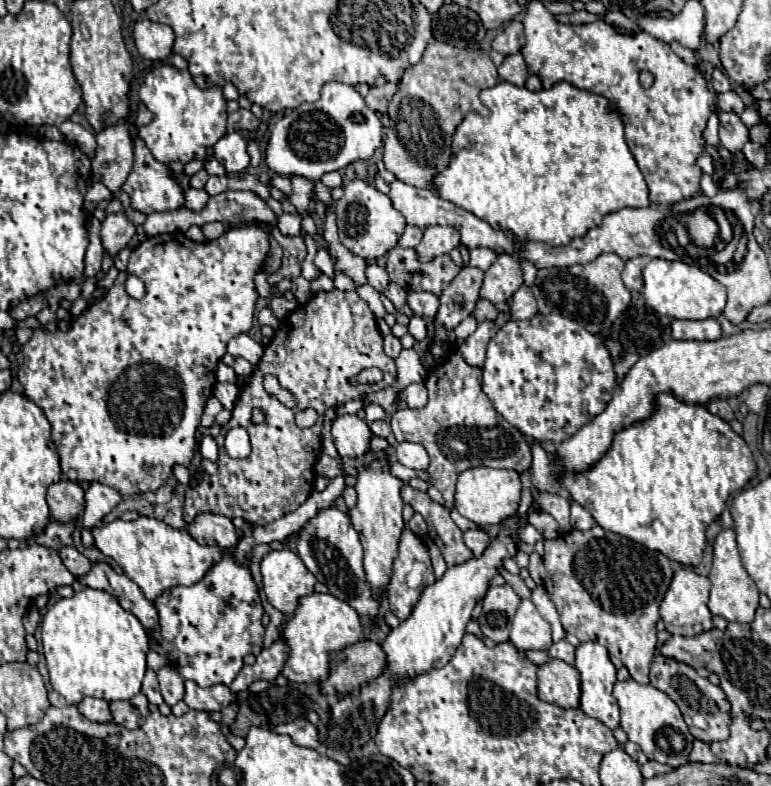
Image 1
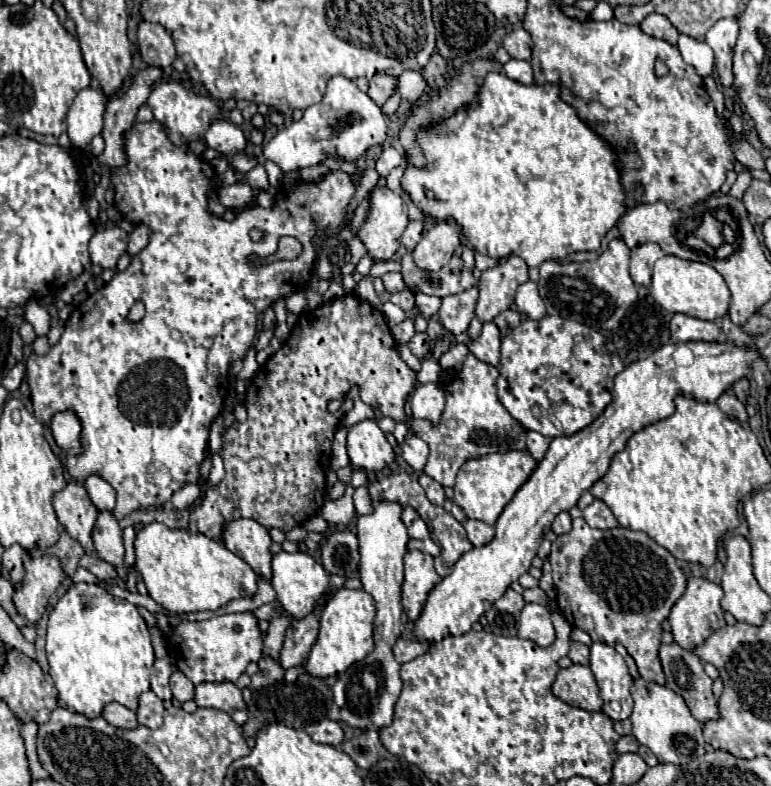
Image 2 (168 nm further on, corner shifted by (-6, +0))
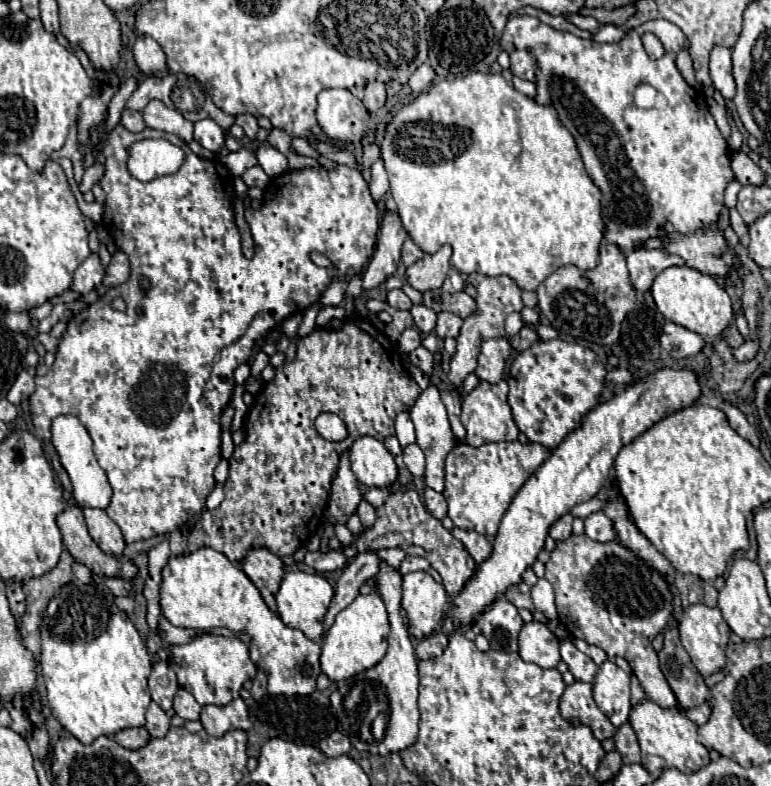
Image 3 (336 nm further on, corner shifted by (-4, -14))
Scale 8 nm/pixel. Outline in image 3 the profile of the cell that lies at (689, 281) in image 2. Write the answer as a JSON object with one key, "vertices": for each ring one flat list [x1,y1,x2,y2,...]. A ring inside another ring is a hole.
{"vertices":[[686,266,666,268,654,278,654,284,650,290,658,312,664,314,666,320,678,326,684,326,696,334,710,336,710,338,720,336,734,318,732,302,730,302,730,296,724,292,724,288,720,288,714,278,704,276]]}

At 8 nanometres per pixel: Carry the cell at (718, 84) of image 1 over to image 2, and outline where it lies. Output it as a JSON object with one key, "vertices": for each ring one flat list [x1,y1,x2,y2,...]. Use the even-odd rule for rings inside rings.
{"vertices":[[724,18,718,20,708,32,706,32,706,44,714,50,716,56,716,72,722,86,732,86,734,74,732,74,732,52,738,36,738,20,736,18]]}

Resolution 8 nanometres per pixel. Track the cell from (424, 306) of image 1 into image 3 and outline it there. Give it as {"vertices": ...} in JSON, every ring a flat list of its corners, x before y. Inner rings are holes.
{"vertices":[[416,304,416,306,410,308,410,312,412,312,412,318,414,318,416,328,418,328,422,334,430,334,430,332,434,330,434,326,436,326,436,312,434,312,434,310]]}

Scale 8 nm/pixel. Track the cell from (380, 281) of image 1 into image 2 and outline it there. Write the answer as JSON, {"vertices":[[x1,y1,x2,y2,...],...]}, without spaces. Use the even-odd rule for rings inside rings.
{"vertices":[[388,272,388,274,382,276,382,280,384,280,384,286,386,286,386,290,388,290,390,294,406,290,404,278,402,278,402,274,398,274,398,272]]}

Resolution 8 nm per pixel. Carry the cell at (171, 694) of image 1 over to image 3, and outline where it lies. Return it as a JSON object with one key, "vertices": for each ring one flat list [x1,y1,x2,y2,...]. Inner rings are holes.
{"vertices":[[178,688,174,700,172,700,172,708,174,712,184,718,184,720,198,720,200,718,200,704,194,700,194,696,190,692,186,692,184,688]]}

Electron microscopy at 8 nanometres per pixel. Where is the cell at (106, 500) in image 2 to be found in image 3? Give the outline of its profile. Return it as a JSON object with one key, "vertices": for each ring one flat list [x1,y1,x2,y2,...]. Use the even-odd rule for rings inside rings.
{"vertices":[[66,414,66,416,58,416,52,420,50,432,52,432,52,444,60,456,60,462,72,480,72,486,74,486,72,494,74,494,76,502,82,508,106,510,110,506,112,490,110,490,110,484,106,480,106,474,102,472,102,468,98,466,98,462,94,458,92,440,90,440,90,434,86,432,86,428,80,424,80,420,76,416]]}

